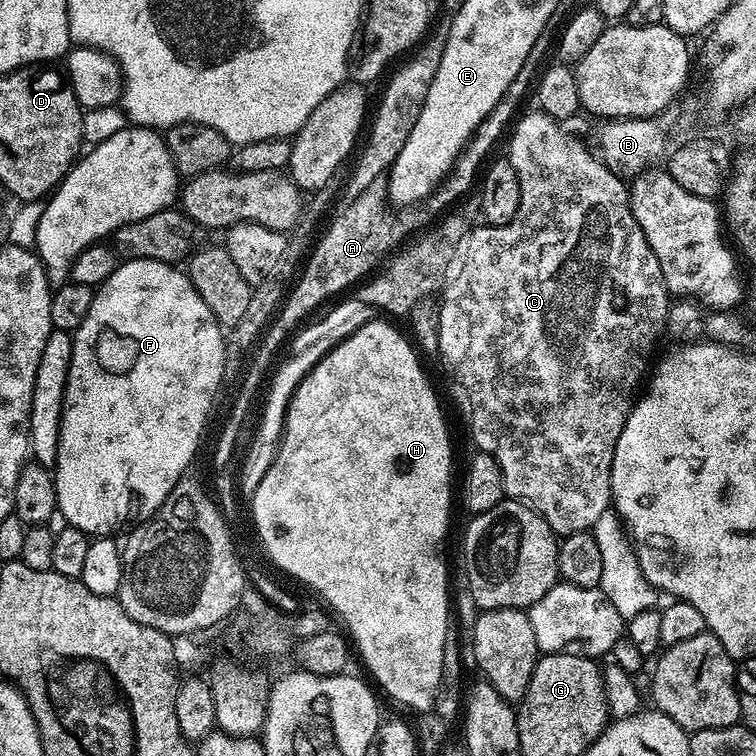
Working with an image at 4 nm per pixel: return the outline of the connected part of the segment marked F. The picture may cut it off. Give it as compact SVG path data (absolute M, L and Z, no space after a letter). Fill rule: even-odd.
M124 260L117 263L110 276L95 289L95 293L94 302L90 302L90 314L86 314L86 322L78 326L72 337L73 356L70 358L69 378L65 386L54 479L59 515L61 517L64 515L68 519L65 521L71 527L87 532L89 537L112 538L117 535L115 532L123 533L129 526L151 520L154 513L162 506L162 502L166 502L170 490L174 490L180 477L191 469L188 467L196 456L200 435L208 424L211 400L223 378L226 336L214 314L210 314L210 306L206 306L198 290L194 290L187 271L171 264L163 264L157 260Z

